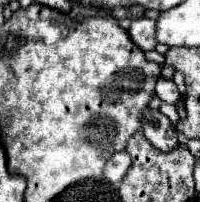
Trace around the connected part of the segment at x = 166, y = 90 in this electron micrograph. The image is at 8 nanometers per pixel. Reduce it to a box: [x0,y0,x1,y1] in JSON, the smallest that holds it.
[156,79,180,105]

